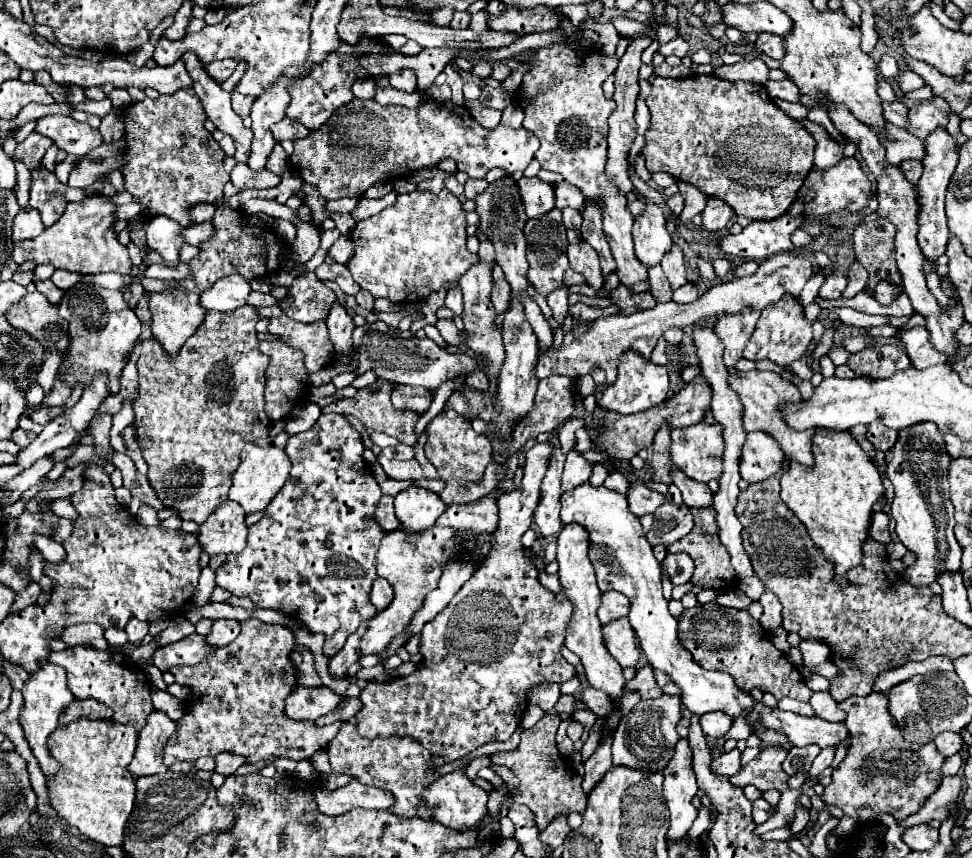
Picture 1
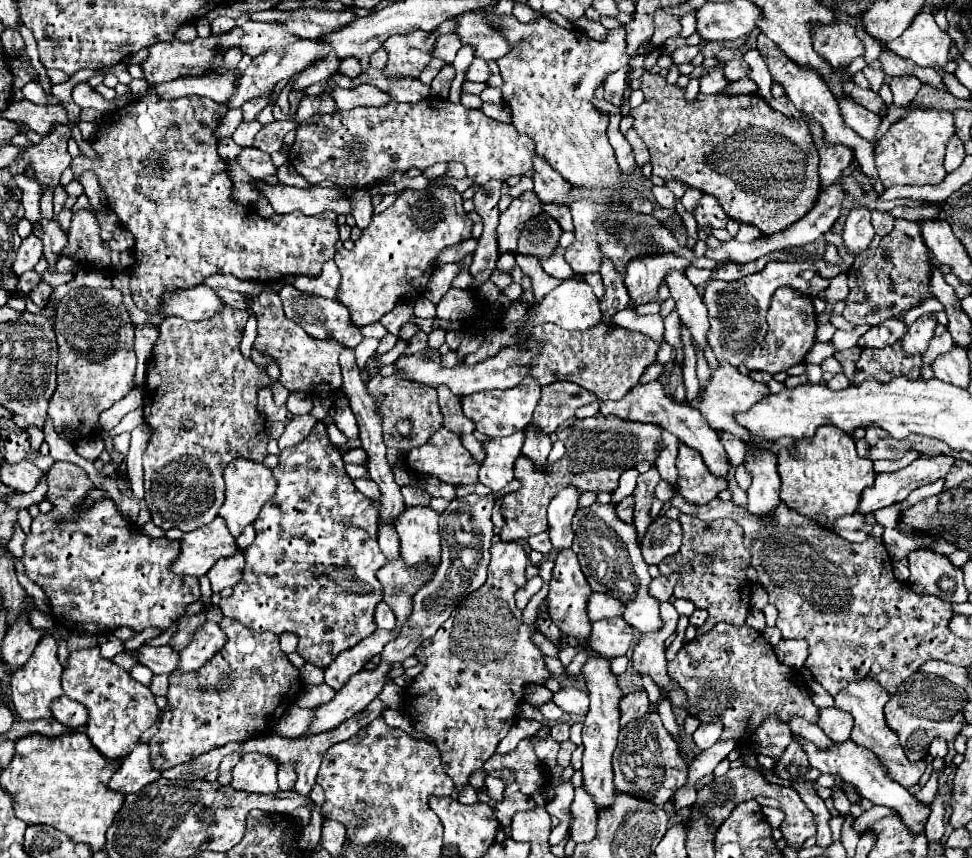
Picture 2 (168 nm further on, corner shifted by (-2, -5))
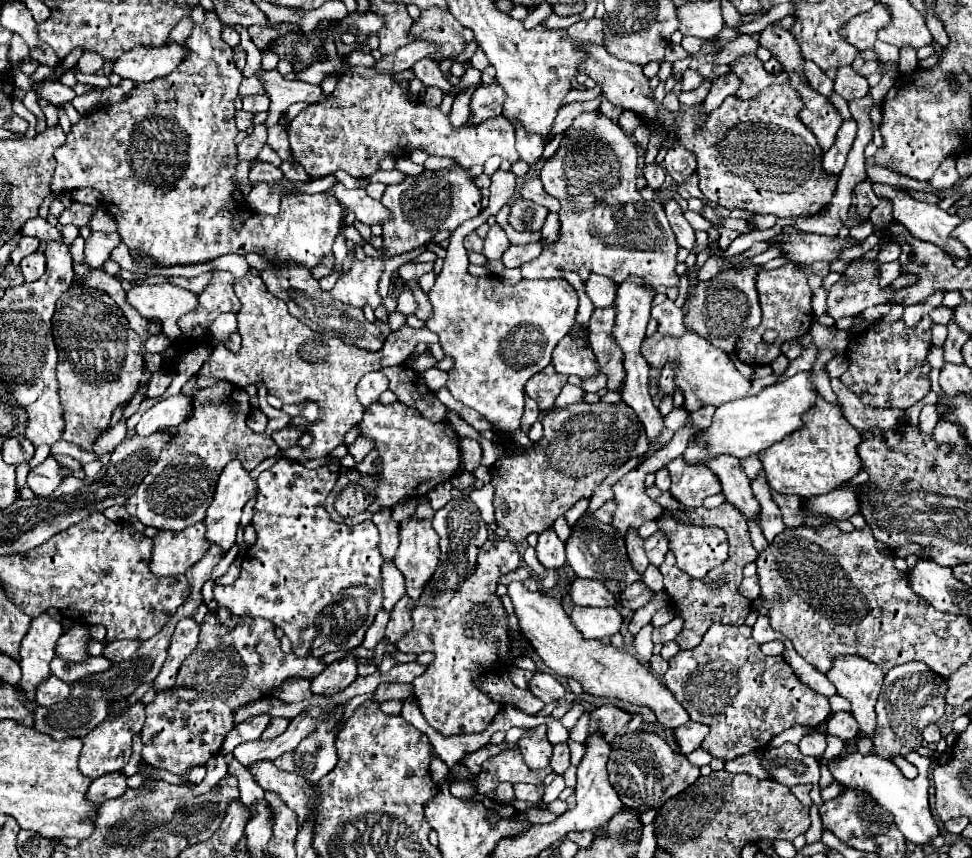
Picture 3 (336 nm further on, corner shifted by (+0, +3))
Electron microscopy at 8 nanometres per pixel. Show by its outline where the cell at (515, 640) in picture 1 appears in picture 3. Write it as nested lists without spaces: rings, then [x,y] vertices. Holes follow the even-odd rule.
[[[489,539],[481,547],[477,563],[475,573],[463,581],[461,589],[457,589],[445,607],[429,609],[429,605],[417,605],[417,609],[413,609],[413,629],[397,641],[397,649],[405,654],[435,653],[435,661],[421,677],[413,681],[413,689],[423,717],[445,737],[481,733],[487,729],[493,717],[501,711],[501,705],[483,695],[475,683],[479,683],[485,669],[495,669],[497,661],[501,669],[511,663],[507,615],[501,599],[495,595],[495,589],[497,579],[503,573],[509,573],[521,565],[517,545],[513,541]]]

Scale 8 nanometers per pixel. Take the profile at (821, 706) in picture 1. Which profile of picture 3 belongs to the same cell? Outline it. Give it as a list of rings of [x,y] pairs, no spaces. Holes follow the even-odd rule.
[[[845,711],[833,713],[831,719],[827,721],[827,733],[829,735],[837,735],[843,741],[853,739],[857,735],[857,731],[859,731],[859,725],[857,725],[855,717],[851,713],[845,713]]]

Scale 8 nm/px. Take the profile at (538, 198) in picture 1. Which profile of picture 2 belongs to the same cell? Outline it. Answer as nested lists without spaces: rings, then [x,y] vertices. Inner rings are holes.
[[[525,191],[519,197],[513,197],[511,205],[505,213],[501,213],[501,221],[497,227],[497,243],[499,253],[515,253],[517,251],[517,239],[523,229],[523,225],[535,217],[535,213],[543,211],[543,203],[539,197],[535,197],[533,191]]]

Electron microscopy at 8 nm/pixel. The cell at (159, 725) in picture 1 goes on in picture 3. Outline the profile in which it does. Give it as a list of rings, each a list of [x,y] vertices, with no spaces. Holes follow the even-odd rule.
[[[109,773],[109,775],[97,777],[91,783],[87,797],[89,797],[89,801],[93,801],[97,805],[107,799],[117,799],[117,797],[121,797],[121,793],[125,793],[125,777],[121,773]]]

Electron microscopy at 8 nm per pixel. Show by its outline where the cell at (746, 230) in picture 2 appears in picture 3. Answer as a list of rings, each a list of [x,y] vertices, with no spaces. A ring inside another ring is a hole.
[[[753,215],[750,219],[751,230],[766,230],[773,227],[778,218],[773,215]]]

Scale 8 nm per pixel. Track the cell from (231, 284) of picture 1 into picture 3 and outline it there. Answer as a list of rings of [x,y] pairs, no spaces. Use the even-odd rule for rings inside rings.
[[[169,283],[139,285],[127,293],[127,303],[145,319],[159,317],[163,323],[163,333],[175,343],[181,339],[181,329],[177,329],[175,321],[197,307],[197,295]]]

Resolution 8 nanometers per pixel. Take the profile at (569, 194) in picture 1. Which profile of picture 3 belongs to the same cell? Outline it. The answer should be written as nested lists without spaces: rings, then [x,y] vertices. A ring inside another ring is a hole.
[[[511,121],[515,125],[515,137],[517,137],[517,153],[523,161],[527,161],[531,167],[541,159],[543,155],[543,137],[537,137],[535,133],[525,133],[517,121]]]

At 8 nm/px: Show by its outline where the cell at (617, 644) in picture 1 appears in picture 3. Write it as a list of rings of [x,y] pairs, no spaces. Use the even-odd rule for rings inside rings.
[[[573,607],[571,621],[585,639],[603,639],[619,633],[623,617],[615,607]]]

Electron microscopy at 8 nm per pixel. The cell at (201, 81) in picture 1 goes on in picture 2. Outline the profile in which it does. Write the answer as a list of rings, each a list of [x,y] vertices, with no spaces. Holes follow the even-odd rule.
[[[243,147],[243,151],[237,155],[237,163],[239,163],[253,179],[267,177],[267,175],[273,175],[273,173],[277,171],[277,167],[273,165],[269,153],[263,153],[261,149],[255,149],[255,147]]]

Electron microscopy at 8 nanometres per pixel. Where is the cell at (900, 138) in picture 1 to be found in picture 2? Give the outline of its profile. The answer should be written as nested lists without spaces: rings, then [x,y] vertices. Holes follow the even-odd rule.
[[[843,99],[839,101],[839,107],[841,107],[841,115],[845,119],[845,123],[849,127],[853,127],[863,139],[875,143],[877,141],[877,129],[881,125],[881,117],[867,111],[865,107],[861,107],[859,103],[855,103],[853,99]]]

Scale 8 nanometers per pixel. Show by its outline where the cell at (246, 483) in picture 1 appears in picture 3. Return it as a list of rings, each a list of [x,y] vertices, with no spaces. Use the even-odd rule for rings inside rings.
[[[235,459],[231,463],[225,465],[225,469],[221,471],[219,479],[217,479],[217,487],[215,487],[215,495],[213,495],[213,503],[207,509],[205,515],[205,539],[211,545],[219,545],[223,549],[223,555],[227,555],[227,551],[231,549],[231,545],[235,543],[235,533],[237,533],[237,525],[241,521],[241,509],[243,505],[255,495],[257,491],[257,483],[249,477],[249,473],[241,467],[241,463]]]

